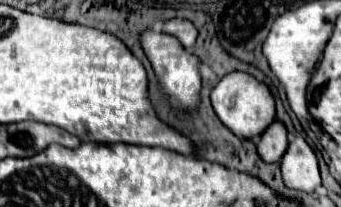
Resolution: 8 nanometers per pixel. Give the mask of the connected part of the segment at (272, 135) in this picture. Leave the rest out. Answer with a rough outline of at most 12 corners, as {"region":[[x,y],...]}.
{"region":[[280,122],[258,140],[258,154],[266,164],[282,160],[288,140]]}

